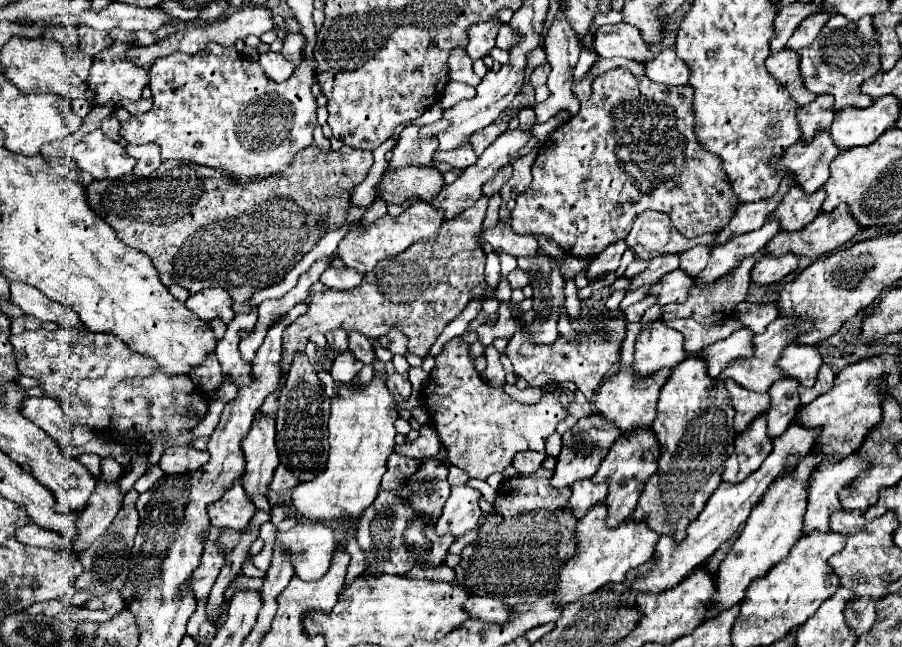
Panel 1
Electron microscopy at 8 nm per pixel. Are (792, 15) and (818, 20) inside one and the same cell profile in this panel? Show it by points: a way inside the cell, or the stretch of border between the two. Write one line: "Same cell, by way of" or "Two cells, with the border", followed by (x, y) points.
Two cells, with the border (786, 49), (787, 42), (792, 33), (797, 29), (797, 26), (807, 16), (816, 13), (818, 9)

